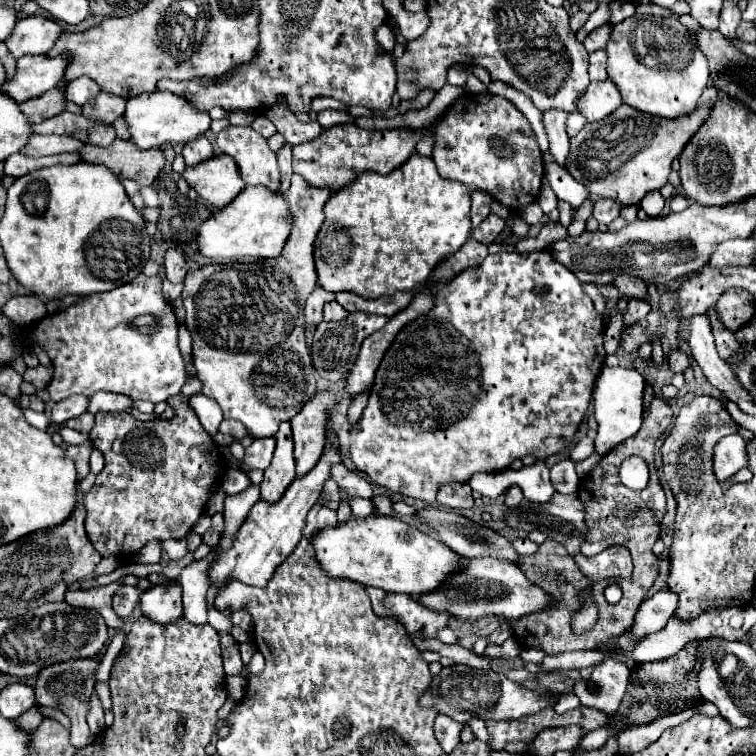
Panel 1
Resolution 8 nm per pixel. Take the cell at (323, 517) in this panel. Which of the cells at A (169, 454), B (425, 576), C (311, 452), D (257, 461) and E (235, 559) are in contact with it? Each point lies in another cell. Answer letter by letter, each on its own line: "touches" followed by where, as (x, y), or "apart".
A: apart
B: touches (322, 528)
C: apart
D: apart
E: touches (306, 518)

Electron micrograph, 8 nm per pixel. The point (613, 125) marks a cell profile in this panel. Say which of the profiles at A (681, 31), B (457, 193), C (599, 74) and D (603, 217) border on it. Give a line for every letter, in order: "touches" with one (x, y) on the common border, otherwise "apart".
A: touches (658, 116)
B: apart
C: apart
D: touches (610, 200)

